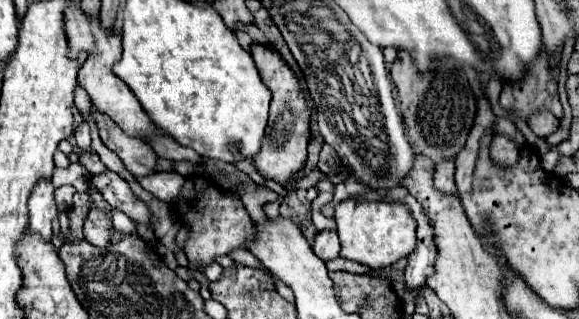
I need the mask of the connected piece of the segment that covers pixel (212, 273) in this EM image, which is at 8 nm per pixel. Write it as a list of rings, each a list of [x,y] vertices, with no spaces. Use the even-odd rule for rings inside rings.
[[[189,262],[190,268],[202,272],[211,282],[217,281],[220,278],[221,273],[223,273],[223,267],[220,266],[218,263],[214,264],[215,265],[210,265],[203,268],[197,264]]]

